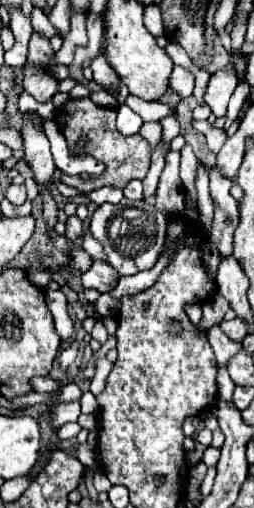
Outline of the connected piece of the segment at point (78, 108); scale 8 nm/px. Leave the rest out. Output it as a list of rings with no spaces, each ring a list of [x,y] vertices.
[[[69,98],[63,106],[55,108],[55,118],[53,120],[57,122],[61,134],[65,136],[69,148],[73,148],[79,140],[87,140],[87,144],[89,144],[87,154],[105,164],[105,170],[99,176],[77,178],[77,176],[61,174],[63,184],[79,188],[81,192],[91,192],[91,190],[101,188],[101,186],[115,186],[115,188],[123,190],[133,178],[139,178],[139,180],[145,178],[145,174],[149,170],[149,162],[151,162],[151,146],[139,134],[123,136],[115,128],[115,118],[117,118],[115,108],[97,106],[95,102],[91,102],[91,98],[79,98],[79,100]]]

